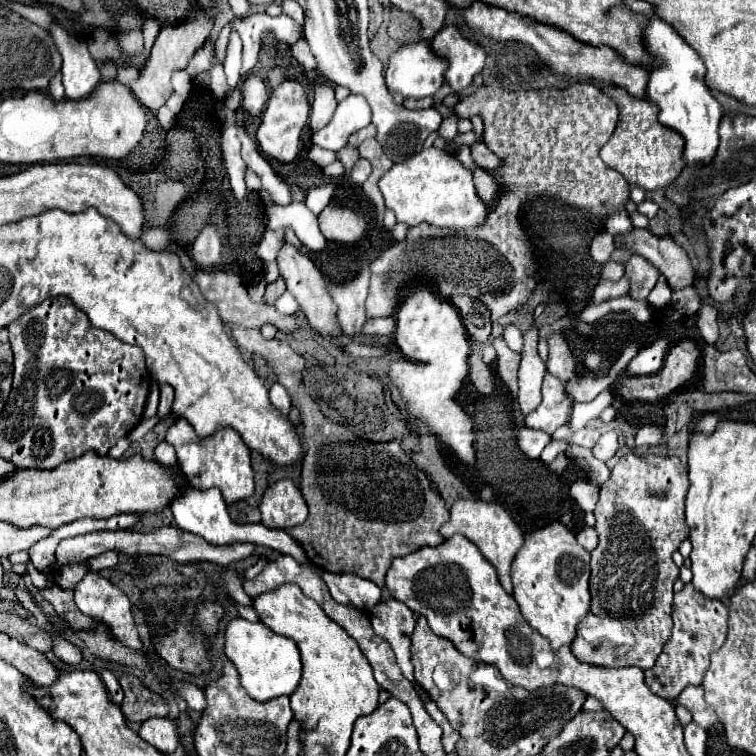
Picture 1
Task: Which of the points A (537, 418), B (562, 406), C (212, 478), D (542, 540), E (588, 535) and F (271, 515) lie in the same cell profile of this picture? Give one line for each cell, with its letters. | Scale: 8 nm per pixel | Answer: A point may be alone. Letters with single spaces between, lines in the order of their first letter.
A B
C
D
E
F

